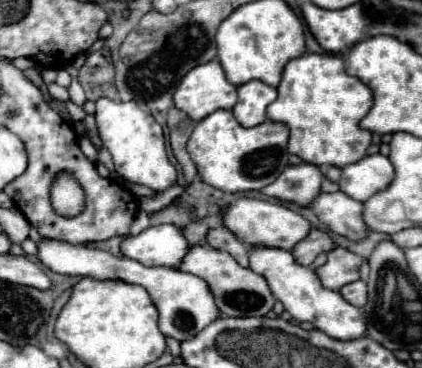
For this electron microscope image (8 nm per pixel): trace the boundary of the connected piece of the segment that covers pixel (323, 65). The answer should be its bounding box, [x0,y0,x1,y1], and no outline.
[267,53,373,167]

